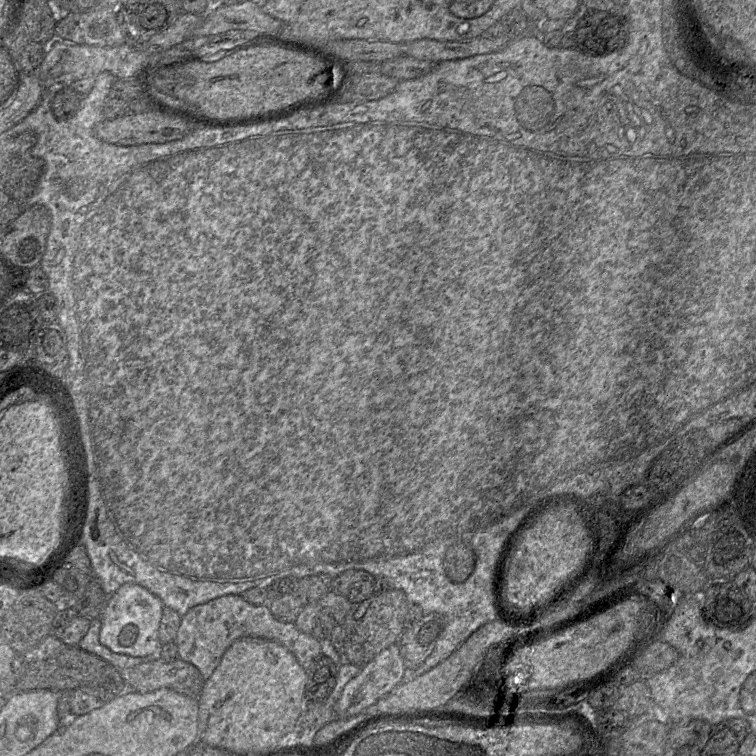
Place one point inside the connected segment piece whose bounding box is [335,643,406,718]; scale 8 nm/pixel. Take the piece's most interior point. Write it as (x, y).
(384, 672)

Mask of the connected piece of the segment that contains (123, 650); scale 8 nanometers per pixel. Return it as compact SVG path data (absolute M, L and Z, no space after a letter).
M125 583L108 596L101 614L100 643L115 653L132 657L157 658L161 646L159 627L164 604L148 589L135 583Z

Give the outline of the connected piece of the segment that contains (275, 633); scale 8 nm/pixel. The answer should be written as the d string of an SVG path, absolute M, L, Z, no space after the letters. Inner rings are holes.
M225 595L205 604L191 608L181 620L176 636L179 658L193 664L207 680L231 644L242 637L258 637L285 646L296 657L300 665L309 669L316 657L322 653L322 643L312 634L298 630L295 623L276 619L268 605L253 605L242 595Z

